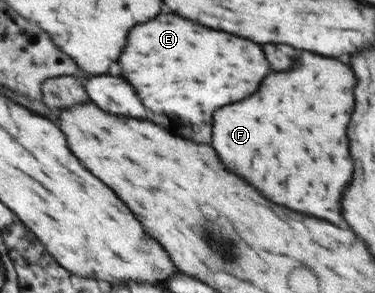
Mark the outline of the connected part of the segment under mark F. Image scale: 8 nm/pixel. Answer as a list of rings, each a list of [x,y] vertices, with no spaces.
[[[303,51],[295,67],[267,75],[267,83],[263,83],[251,99],[243,99],[227,109],[223,107],[223,111],[215,115],[215,143],[211,143],[211,147],[223,155],[223,163],[227,163],[231,171],[239,171],[239,175],[251,179],[267,199],[275,199],[275,203],[283,203],[307,215],[331,219],[331,223],[339,223],[339,227],[349,227],[341,217],[339,201],[353,173],[347,125],[355,107],[355,83],[351,67],[337,59]]]

